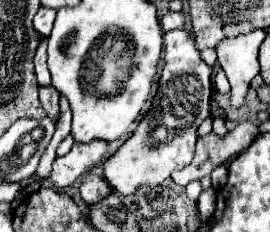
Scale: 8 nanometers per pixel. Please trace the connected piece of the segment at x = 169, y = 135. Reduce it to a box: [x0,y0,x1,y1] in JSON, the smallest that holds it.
[104,30,212,200]

